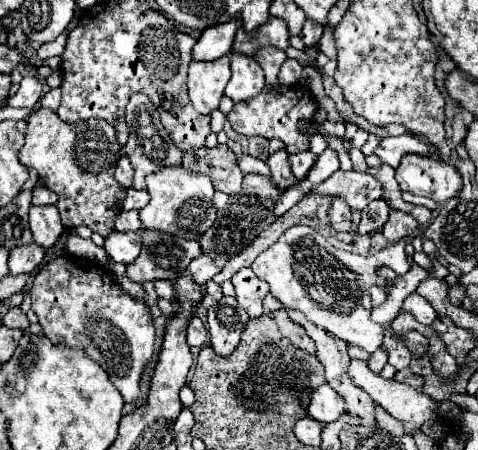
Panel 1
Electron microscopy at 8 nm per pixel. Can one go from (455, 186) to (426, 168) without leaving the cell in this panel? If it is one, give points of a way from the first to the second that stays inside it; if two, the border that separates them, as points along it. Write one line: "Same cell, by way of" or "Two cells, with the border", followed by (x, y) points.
Same cell, by way of (449, 176)

